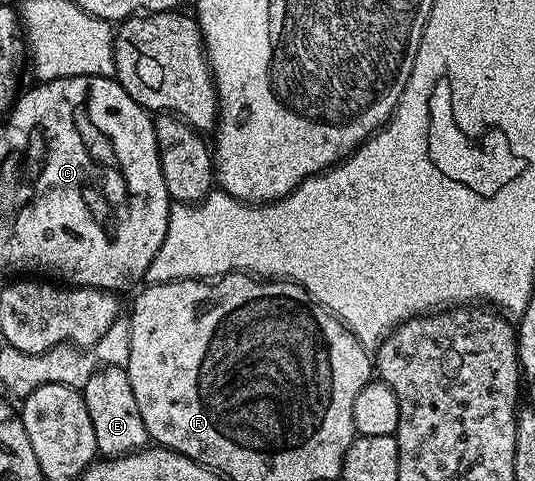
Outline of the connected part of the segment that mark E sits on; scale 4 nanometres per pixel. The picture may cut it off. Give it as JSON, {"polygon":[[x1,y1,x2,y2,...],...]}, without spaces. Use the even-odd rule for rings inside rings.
{"polygon":[[100,367,83,380,82,394,94,425,96,449,101,456,129,455,131,451,149,446,146,425,142,425,142,413,138,413,138,401,134,401,134,389,130,389,130,377,125,368]]}

